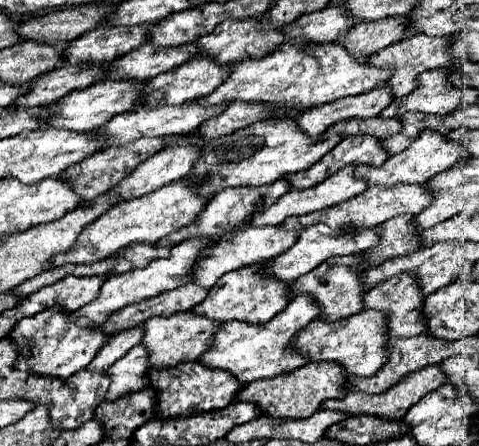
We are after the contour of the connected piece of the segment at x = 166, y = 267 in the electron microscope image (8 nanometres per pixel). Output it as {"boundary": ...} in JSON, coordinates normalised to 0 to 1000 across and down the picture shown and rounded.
{"boundary":[[[392,536],[392,540],[376,545],[376,549],[367,549],[367,554],[355,563],[355,576],[347,576],[347,581],[322,581],[322,585],[313,585],[301,603],[280,603],[276,612],[255,612],[251,621],[225,621],[225,626],[213,635],[205,666],[200,666],[192,679],[184,679],[180,688],[171,688],[167,697],[150,702],[146,715],[159,720],[159,711],[163,711],[163,715],[167,715],[167,711],[184,711],[196,729],[209,733],[213,724],[225,720],[225,711],[230,711],[234,702],[251,697],[255,688],[276,684],[276,679],[292,679],[292,675],[301,675],[301,670],[326,666],[326,661],[334,661],[334,657],[342,657],[342,652],[355,652],[355,648],[367,648],[367,643],[384,639],[384,635],[392,630],[392,603],[401,603],[409,576],[418,576],[418,558],[438,554],[438,549],[443,549],[443,540],[401,540],[401,536]]]}

